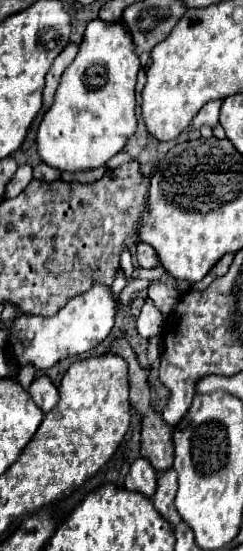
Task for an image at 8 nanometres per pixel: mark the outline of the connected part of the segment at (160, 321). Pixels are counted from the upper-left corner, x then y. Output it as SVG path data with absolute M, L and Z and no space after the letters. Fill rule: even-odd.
M146 299L144 307L142 307L142 313L140 313L140 317L136 321L138 321L138 333L144 339L160 335L164 325L166 325L166 317L156 309L152 299Z

